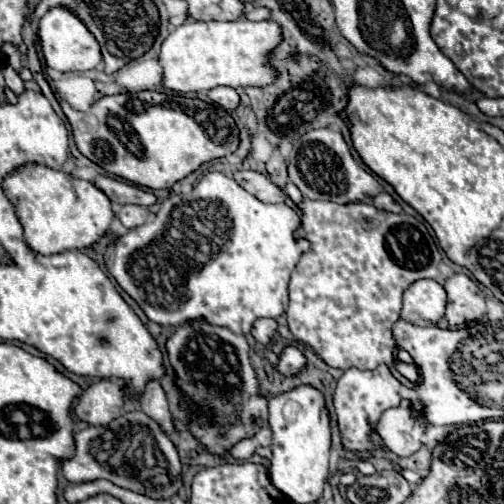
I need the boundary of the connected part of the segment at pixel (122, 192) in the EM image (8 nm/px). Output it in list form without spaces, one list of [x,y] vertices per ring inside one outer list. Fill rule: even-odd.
[[[98,177],[96,179],[96,187],[102,189],[110,201],[116,201],[116,203],[134,203],[134,205],[142,205],[142,207],[152,207],[158,199],[154,193],[146,193],[130,183],[124,183],[124,181],[116,181],[116,179],[110,179],[110,177]]]

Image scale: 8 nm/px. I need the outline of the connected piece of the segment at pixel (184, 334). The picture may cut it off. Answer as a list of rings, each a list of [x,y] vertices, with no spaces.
[[[196,319],[194,325],[178,325],[166,339],[174,383],[194,405],[188,431],[210,455],[220,459],[230,455],[236,443],[254,437],[260,427],[268,425],[268,401],[260,393],[248,349],[244,335],[234,335],[232,331],[226,331],[226,327],[214,327],[204,319]]]

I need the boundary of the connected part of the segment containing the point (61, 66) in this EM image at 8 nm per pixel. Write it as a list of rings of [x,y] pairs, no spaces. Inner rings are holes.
[[[54,7],[40,19],[38,37],[40,37],[40,47],[46,65],[56,71],[90,71],[98,67],[98,63],[102,61],[100,47],[94,35],[86,29],[86,25],[76,15],[72,15],[64,7]]]

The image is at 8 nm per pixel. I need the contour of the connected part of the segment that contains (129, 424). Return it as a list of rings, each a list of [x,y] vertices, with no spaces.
[[[130,411],[124,417],[118,417],[108,427],[86,427],[74,435],[76,451],[70,459],[62,461],[62,473],[72,483],[108,479],[118,487],[162,499],[172,497],[182,487],[182,465],[178,451],[172,445],[170,437],[150,415],[144,411]]]

